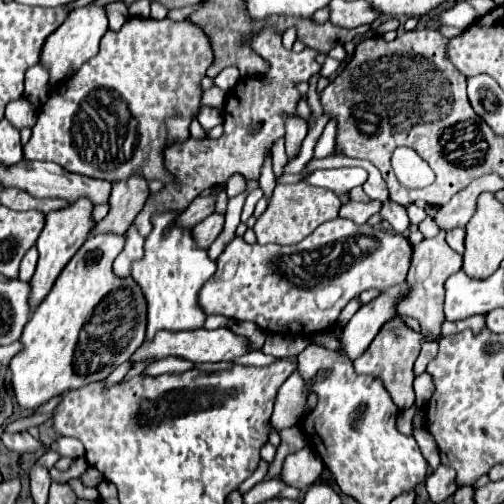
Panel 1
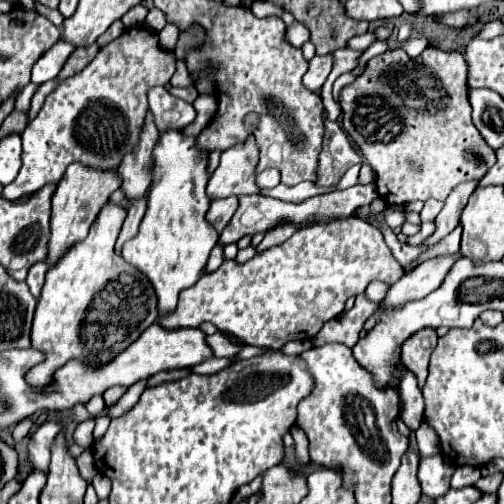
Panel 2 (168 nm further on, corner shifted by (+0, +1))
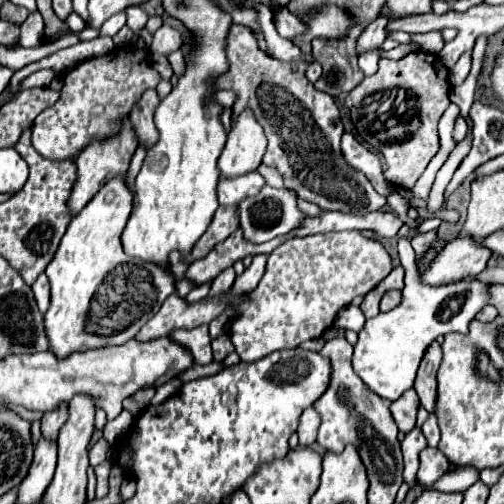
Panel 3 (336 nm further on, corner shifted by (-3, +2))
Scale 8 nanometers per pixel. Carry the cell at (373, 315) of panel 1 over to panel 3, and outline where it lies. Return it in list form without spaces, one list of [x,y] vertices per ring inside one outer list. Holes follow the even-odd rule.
[[[451,239],[431,267],[423,273],[421,281],[427,285],[443,285],[459,281],[467,275],[477,275],[487,267],[491,255],[491,249],[477,247],[473,239]]]

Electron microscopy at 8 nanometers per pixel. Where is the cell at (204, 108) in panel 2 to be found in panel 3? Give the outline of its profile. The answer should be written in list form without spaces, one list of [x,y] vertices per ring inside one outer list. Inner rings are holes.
[[[220,90],[215,93],[214,100],[224,108],[231,108],[236,100],[236,95],[232,91]]]

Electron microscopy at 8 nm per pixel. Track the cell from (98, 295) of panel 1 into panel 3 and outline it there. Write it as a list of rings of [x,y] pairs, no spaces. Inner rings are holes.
[[[117,175],[109,183],[105,183],[99,193],[71,219],[61,245],[47,265],[45,275],[51,283],[51,307],[45,313],[45,329],[51,343],[51,351],[63,359],[75,351],[87,351],[107,345],[121,345],[135,337],[135,333],[151,319],[163,301],[175,291],[173,275],[163,271],[163,267],[155,267],[155,263],[145,263],[143,259],[135,259],[125,255],[121,247],[121,233],[131,215],[133,193],[127,187],[125,175]]]

